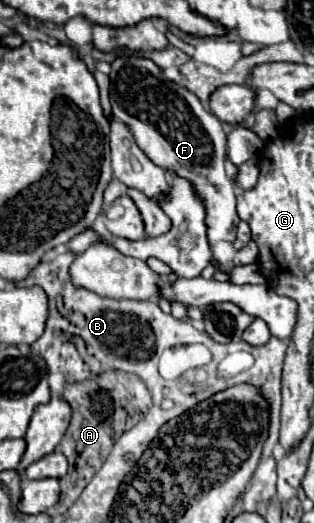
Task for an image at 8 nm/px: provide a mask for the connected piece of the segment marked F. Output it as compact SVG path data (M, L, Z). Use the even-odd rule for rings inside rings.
M141 57L115 59L111 63L109 99L113 117L129 125L139 149L165 171L191 183L195 195L205 205L207 239L211 245L219 241L235 241L239 215L235 209L235 185L225 173L227 135L215 115L185 87L167 81L161 69Z

